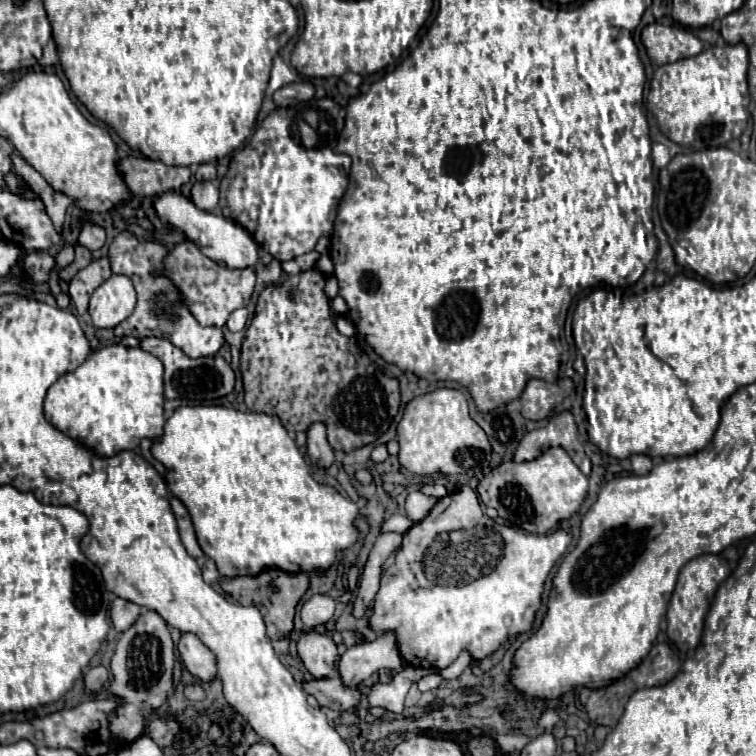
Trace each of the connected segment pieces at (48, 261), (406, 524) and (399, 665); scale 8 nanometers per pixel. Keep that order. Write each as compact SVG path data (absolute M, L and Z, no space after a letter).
M33 251L33 253L23 253L21 265L31 283L47 283L57 261L53 255L45 253L45 251L39 251L39 253Z
M393 515L383 523L383 531L393 531L393 533L405 533L409 527L413 525L413 521L405 515Z
M393 631L383 633L375 641L349 647L339 661L339 673L345 685L359 685L379 669L391 669L395 673L405 669L405 659L397 649L397 635Z

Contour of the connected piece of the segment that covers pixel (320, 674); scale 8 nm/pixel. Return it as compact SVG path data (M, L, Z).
M315 631L303 633L297 643L297 651L305 669L315 679L325 679L331 671L337 671L339 653L329 635L321 635Z

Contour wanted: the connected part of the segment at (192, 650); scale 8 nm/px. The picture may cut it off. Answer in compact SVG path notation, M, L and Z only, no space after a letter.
M185 633L181 637L181 641L177 643L177 647L179 647L181 659L183 659L187 671L193 677L197 677L205 683L217 679L217 657L207 645L203 645L203 641L197 635Z

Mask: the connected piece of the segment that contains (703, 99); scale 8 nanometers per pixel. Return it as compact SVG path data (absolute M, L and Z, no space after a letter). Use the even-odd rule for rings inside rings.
M723 45L709 47L695 57L661 65L653 79L647 97L647 111L657 117L659 129L675 143L693 149L721 147L731 139L741 137L749 117L747 91L747 47Z

